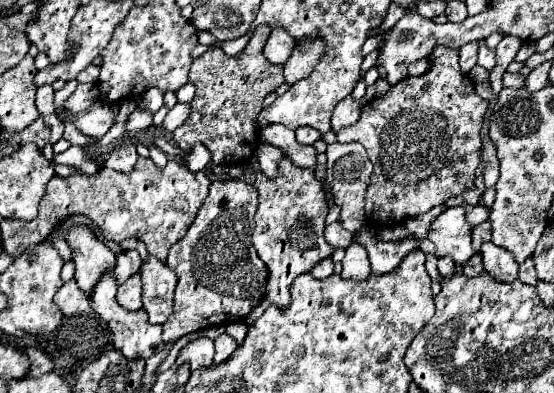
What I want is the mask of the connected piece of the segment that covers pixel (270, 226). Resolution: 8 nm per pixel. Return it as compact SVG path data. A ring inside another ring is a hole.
M253 155L253 159L251 159L251 165L253 165L253 173L255 173L255 187L257 187L257 191L259 191L259 209L257 209L257 213L255 213L255 231L253 231L253 247L257 249L257 253L259 253L259 257L261 257L261 261L265 263L265 267L267 267L267 295L263 297L263 303L259 303L259 307L255 309L255 311L251 311L251 315L247 315L247 319L245 319L245 323L251 327L253 323L255 323L255 319L259 319L259 315L263 315L263 309L267 309L267 307L271 307L271 305L277 305L281 311L287 311L287 307L289 307L289 303L291 303L291 293L289 293L289 289L291 289L291 283L293 283L293 279L295 277L299 277L301 273L309 273L321 259L327 259L327 257L331 257L331 253L335 251L335 247L331 247L327 241L325 241L325 237L323 237L323 229L325 229L325 217L327 217L327 213L329 213L329 207L327 207L327 197L325 197L325 193L323 193L323 189L321 189L321 183L315 179L315 173L313 173L313 169L305 169L305 167L297 167L291 159L287 159L287 157L283 157L281 161L279 161L279 175L275 175L275 179L267 179L267 177L263 177L261 175L261 171L259 171L259 161L255 159L255 155Z

